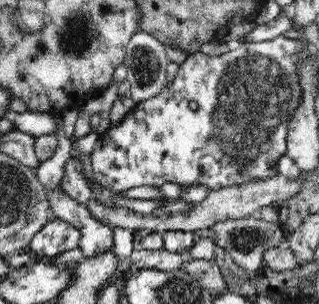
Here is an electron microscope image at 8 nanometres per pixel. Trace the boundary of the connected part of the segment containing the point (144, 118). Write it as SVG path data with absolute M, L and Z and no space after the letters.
M284 35L276 36L273 40L267 42L239 43L235 45L231 52L222 56L213 57L200 51L191 54L179 65L177 76L171 84L166 84L157 96L144 100L132 110L132 113L125 117L125 120L117 126L107 129L100 135L93 152L90 154L93 176L103 186L110 188L114 192L121 193L137 186L157 186L161 187L165 182L179 182L183 187L189 184L204 184L211 191L225 188L225 186L237 186L249 182L249 180L271 178L277 174L277 171L271 171L271 164L277 162L281 154L285 154L287 134L287 124L301 100L301 87L299 87L299 77L295 71L295 63L302 56L301 41L298 39L285 38Z

